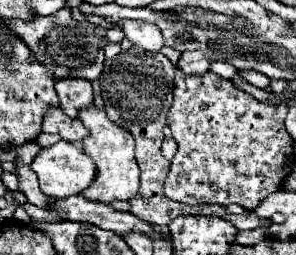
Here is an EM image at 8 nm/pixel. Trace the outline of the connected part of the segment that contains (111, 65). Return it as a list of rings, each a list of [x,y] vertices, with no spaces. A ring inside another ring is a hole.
[[[135,45],[129,47],[127,51],[121,51],[115,59],[105,59],[103,75],[99,77],[101,97],[105,101],[107,117],[113,123],[121,125],[123,129],[129,129],[129,133],[137,143],[135,157],[141,167],[141,187],[139,187],[139,193],[129,201],[131,213],[155,225],[169,225],[169,221],[179,215],[209,215],[209,213],[219,213],[227,221],[233,221],[237,229],[255,229],[261,225],[269,225],[265,219],[257,217],[253,211],[231,215],[221,205],[191,207],[183,203],[173,203],[163,195],[163,183],[169,171],[169,161],[161,153],[161,143],[165,139],[163,129],[167,125],[167,113],[173,105],[173,77],[175,77],[175,65],[163,53],[151,53]]]

